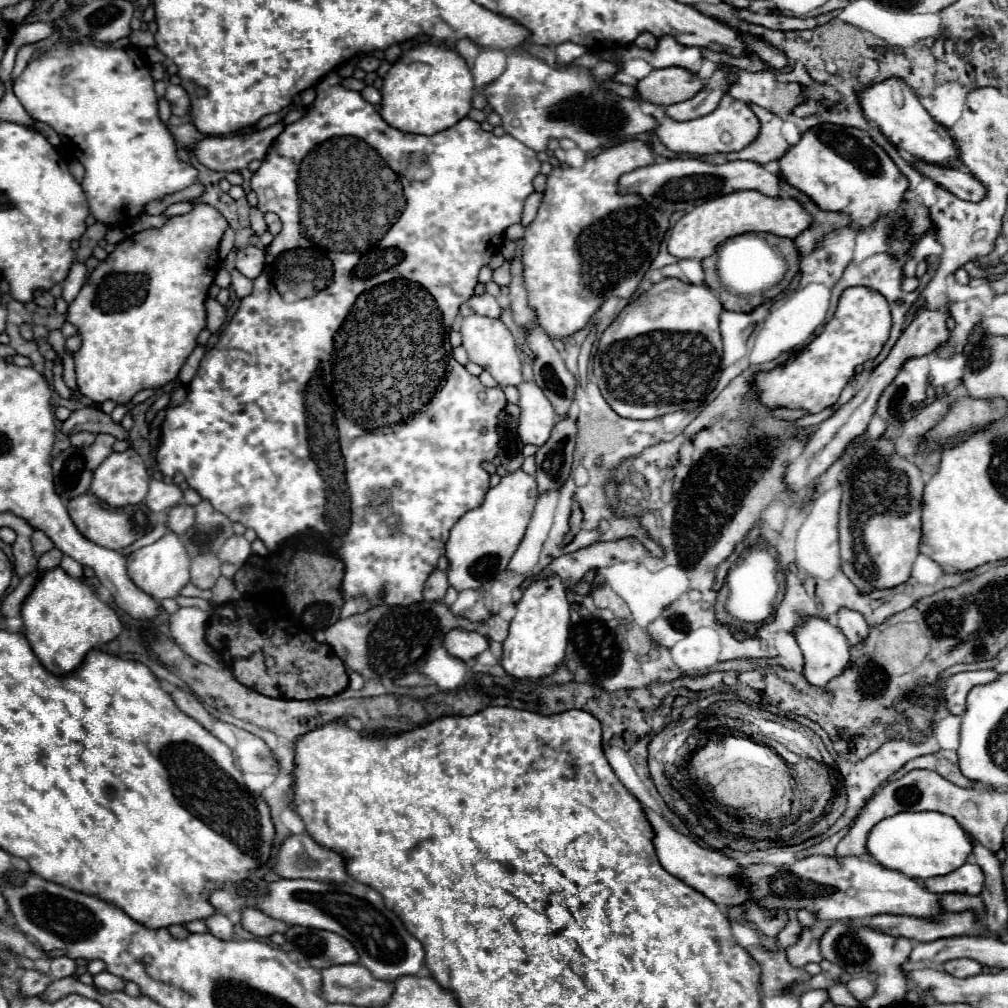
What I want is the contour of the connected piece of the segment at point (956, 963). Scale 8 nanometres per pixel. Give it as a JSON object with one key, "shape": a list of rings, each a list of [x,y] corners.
{"shape":[[[952,959],[952,961],[946,961],[942,967],[946,973],[954,977],[972,977],[982,973],[982,965],[974,959]]]}

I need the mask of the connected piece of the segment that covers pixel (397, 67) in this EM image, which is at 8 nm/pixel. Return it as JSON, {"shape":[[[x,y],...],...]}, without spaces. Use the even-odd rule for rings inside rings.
{"shape":[[[424,43],[390,67],[382,85],[382,119],[404,133],[434,135],[456,125],[472,109],[474,81],[466,61],[442,45]]]}

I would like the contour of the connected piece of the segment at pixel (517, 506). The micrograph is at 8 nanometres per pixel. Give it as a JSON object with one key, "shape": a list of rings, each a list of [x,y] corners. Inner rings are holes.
{"shape":[[[518,471],[502,477],[500,485],[492,487],[486,493],[484,503],[478,509],[472,509],[464,517],[460,517],[460,521],[450,531],[446,545],[446,557],[450,561],[446,575],[450,587],[454,587],[456,591],[484,589],[496,579],[498,573],[506,569],[530,523],[536,499],[538,491],[534,477]]]}

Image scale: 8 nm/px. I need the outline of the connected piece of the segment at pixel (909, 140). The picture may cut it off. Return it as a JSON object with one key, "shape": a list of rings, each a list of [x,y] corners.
{"shape":[[[886,79],[884,83],[876,83],[860,93],[860,103],[864,115],[894,143],[900,145],[902,151],[912,155],[918,161],[940,165],[940,167],[954,167],[958,161],[958,149],[942,125],[938,125],[930,113],[922,107],[914,91],[902,79]]]}

